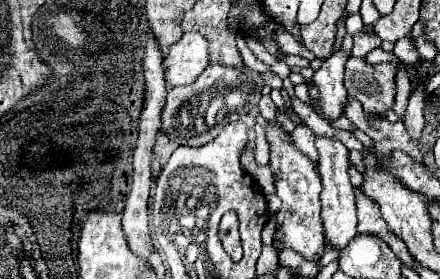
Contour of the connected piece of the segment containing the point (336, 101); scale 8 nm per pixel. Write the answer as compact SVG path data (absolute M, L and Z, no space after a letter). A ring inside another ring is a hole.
M338 51L324 59L322 67L316 71L314 81L318 85L318 97L316 97L316 111L324 115L328 121L336 121L340 115L344 115L344 107L348 101L348 91L342 83L344 77L344 63L348 55Z

